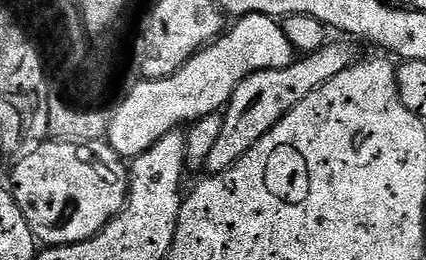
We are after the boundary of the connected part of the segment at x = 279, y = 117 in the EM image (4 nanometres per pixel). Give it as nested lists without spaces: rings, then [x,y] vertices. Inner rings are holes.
[[[329,42],[312,55],[297,58],[286,69],[259,71],[247,75],[238,85],[238,89],[234,89],[232,100],[223,112],[222,133],[218,133],[218,142],[215,143],[214,149],[210,149],[207,170],[219,173],[236,166],[236,162],[259,139],[266,137],[266,133],[270,133],[274,125],[281,123],[305,97],[326,85],[326,81],[334,81],[334,77],[338,77],[338,73],[352,66],[353,62],[354,56],[346,44]]]

